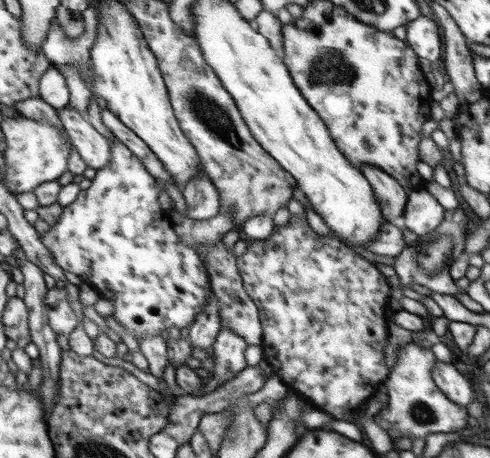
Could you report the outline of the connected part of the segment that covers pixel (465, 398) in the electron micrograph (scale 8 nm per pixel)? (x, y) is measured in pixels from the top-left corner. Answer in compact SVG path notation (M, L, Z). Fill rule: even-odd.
M437 360L434 368L434 380L452 402L466 407L474 400L470 382L452 364Z

